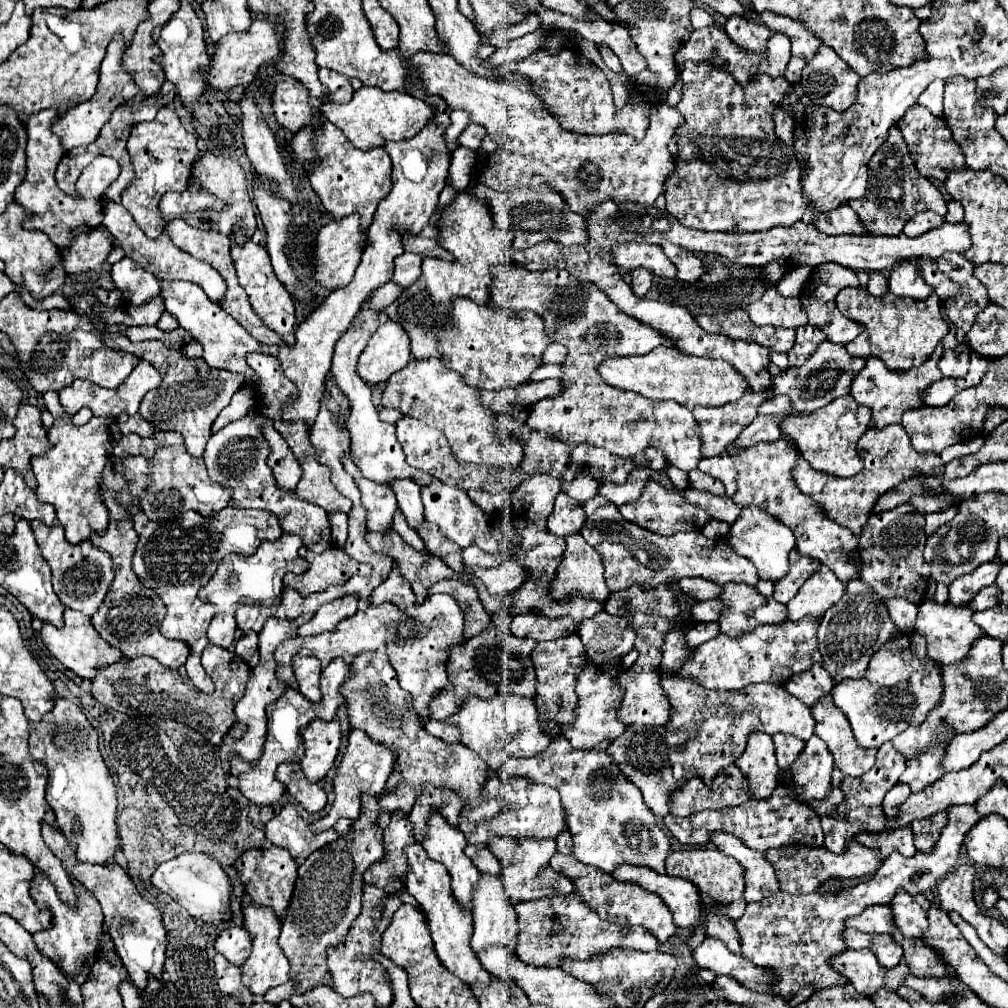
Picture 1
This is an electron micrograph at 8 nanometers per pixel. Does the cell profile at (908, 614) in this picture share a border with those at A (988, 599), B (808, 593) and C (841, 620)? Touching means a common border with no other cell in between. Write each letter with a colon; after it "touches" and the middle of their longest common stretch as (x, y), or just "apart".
A: apart
B: apart
C: touches (889, 614)

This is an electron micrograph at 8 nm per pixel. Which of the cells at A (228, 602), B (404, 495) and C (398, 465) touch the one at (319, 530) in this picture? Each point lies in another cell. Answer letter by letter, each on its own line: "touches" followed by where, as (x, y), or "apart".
A: touches (296, 535)
B: apart
C: apart

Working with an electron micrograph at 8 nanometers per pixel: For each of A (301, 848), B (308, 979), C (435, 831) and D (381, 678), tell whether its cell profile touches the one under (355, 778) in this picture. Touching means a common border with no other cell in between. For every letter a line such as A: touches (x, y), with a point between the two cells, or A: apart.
A: touches (317, 832)
B: touches (360, 807)
C: apart
D: touches (379, 741)

